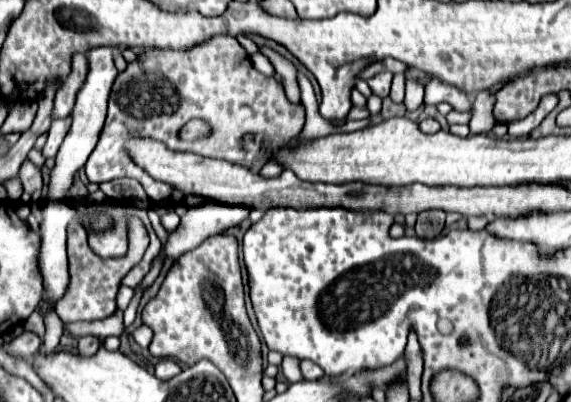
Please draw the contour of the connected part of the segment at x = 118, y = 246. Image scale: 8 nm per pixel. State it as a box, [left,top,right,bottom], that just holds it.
[81,217,129,257]

